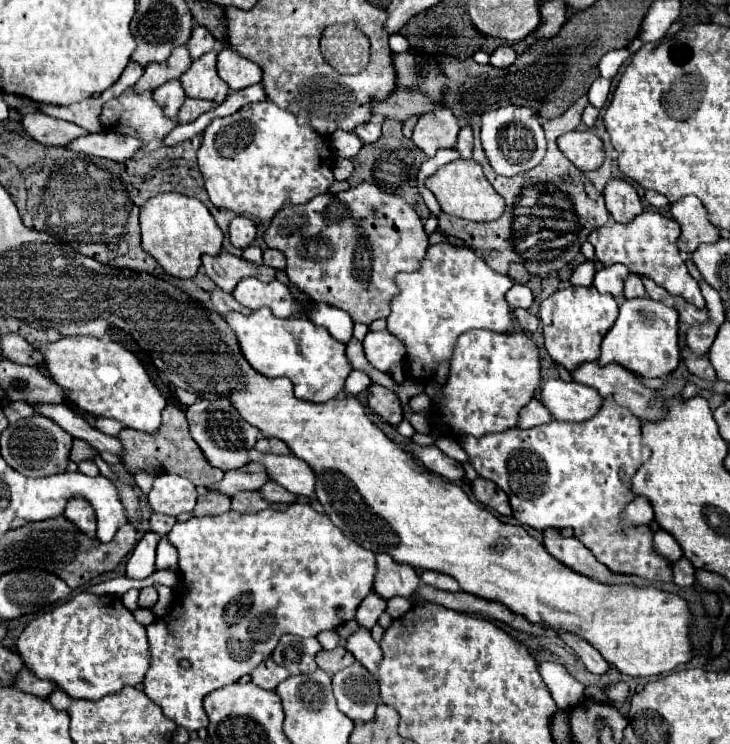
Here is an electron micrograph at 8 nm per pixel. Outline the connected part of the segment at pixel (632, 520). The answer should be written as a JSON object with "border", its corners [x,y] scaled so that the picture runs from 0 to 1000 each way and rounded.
{"border":[[[873,667],[856,685],[853,702],[859,704],[889,704],[895,699],[895,680],[886,675],[886,669]]]}

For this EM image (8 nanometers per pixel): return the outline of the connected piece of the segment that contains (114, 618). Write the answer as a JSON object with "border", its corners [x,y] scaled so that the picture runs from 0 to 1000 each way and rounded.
{"border":[[[108,796],[89,812],[40,836],[23,860],[23,876],[29,879],[34,895],[48,903],[48,909],[70,914],[97,938],[114,941],[136,941],[147,933],[163,930],[168,922],[190,922],[207,892],[199,844],[182,831],[182,823],[166,812],[163,801],[133,801],[125,796]]]}

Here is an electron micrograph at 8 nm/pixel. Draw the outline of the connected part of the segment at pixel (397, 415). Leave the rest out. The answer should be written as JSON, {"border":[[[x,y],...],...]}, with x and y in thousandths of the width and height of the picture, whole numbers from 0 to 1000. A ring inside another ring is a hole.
{"border":[[[505,519],[505,548],[536,573],[544,573],[552,565],[552,548],[547,535],[525,519]]]}

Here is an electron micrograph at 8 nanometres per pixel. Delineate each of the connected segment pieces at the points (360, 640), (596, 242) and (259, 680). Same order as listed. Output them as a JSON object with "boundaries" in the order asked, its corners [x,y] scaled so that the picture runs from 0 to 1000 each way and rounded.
{"boundaries":[[[[492,841],[481,855],[475,855],[473,871],[508,903],[514,906],[519,890],[522,890],[522,871],[508,858],[508,849],[497,841]]],[[[884,282],[875,288],[867,298],[862,301],[845,301],[834,298],[829,304],[821,304],[807,315],[807,325],[815,333],[815,347],[826,358],[840,358],[840,355],[853,355],[870,368],[878,368],[905,387],[911,387],[919,397],[936,398],[941,406],[952,409],[955,414],[966,414],[966,403],[960,398],[958,382],[947,374],[941,366],[941,358],[933,347],[933,339],[927,333],[927,320],[933,309],[930,301],[922,293],[914,293],[903,285],[889,285]]],[[[371,884],[368,887],[363,887],[360,892],[355,892],[347,903],[344,903],[344,914],[347,914],[347,919],[352,919],[355,925],[368,925],[368,927],[377,927],[379,925],[379,919],[382,917],[388,917],[390,911],[396,911],[399,906],[388,898],[388,895],[382,895],[382,892],[377,892]]]]}

